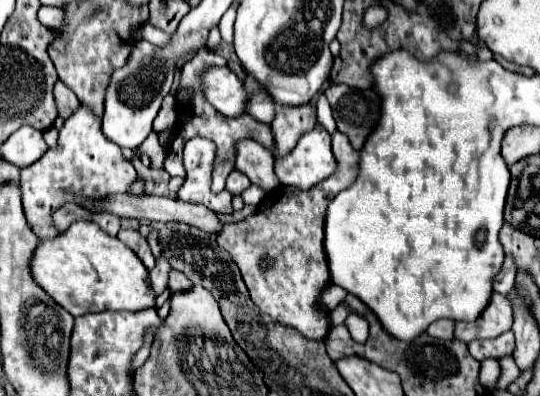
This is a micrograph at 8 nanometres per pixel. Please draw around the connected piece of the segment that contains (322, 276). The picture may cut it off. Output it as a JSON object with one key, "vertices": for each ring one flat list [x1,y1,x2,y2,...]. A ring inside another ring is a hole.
{"vertices":[[332,134,332,152,338,168,330,178,306,192,298,192,294,186,280,188,276,194,268,194,260,212,256,210,238,224,224,224,218,234,218,246,238,264,252,302,274,322,298,330,308,340,324,340,330,332,330,314,320,304,322,292,330,286,330,268,324,252,326,208,356,178,358,168,358,150,350,146,346,134]]}

